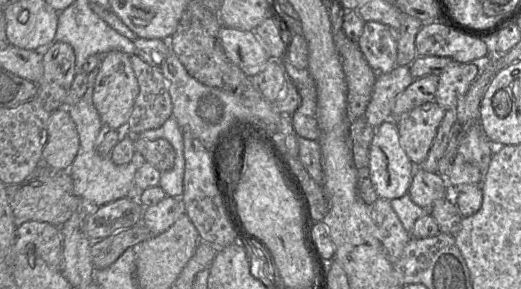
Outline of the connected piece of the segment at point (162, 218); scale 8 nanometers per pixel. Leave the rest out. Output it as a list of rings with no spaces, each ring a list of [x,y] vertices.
[[[166,196],[156,205],[144,209],[142,223],[152,236],[157,236],[167,231],[184,213],[180,198]]]

